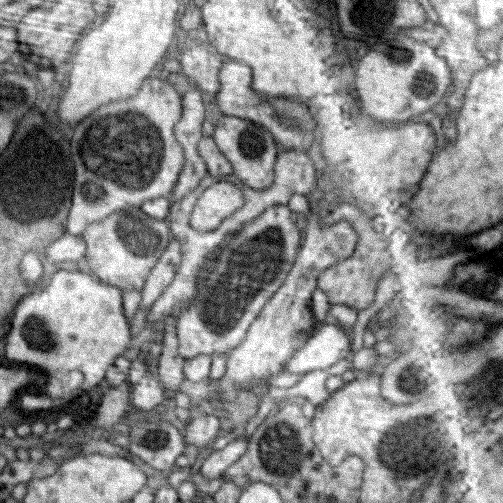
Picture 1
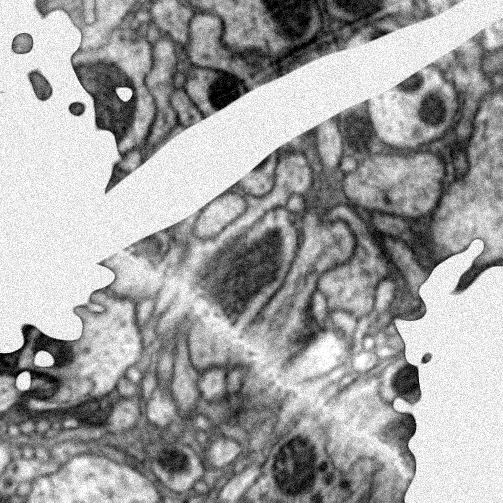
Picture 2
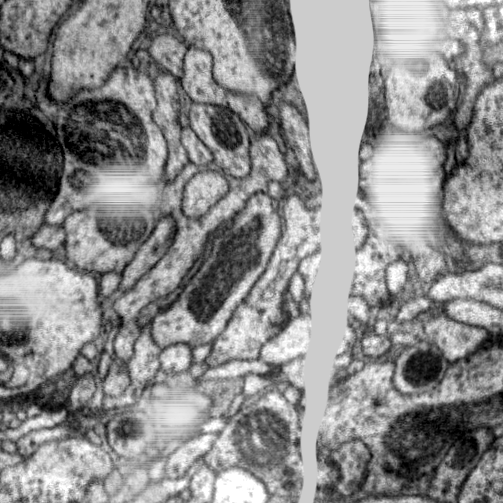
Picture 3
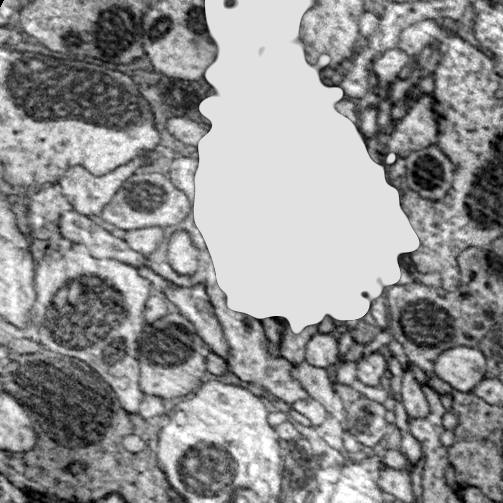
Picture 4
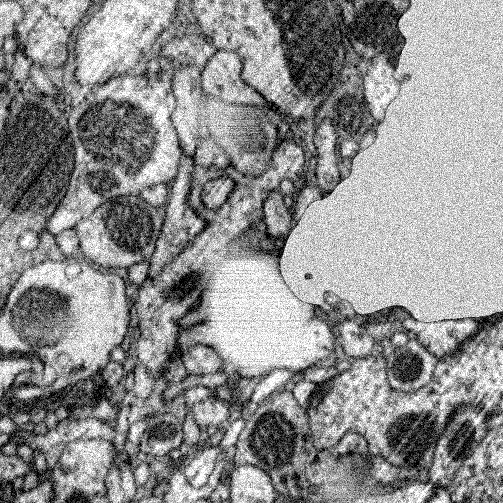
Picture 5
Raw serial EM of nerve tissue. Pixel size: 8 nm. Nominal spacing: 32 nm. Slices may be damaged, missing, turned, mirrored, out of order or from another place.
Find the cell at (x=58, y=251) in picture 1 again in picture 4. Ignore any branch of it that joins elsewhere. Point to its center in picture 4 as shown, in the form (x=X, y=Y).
(x=152, y=406)

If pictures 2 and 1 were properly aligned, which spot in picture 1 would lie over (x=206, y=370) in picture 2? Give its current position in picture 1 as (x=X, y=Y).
(x=194, y=358)

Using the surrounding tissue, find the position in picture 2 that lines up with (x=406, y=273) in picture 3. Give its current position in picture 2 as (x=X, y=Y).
(x=395, y=290)

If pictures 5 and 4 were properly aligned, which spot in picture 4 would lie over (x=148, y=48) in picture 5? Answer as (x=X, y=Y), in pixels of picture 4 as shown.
(x=23, y=242)

